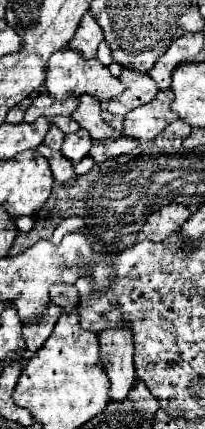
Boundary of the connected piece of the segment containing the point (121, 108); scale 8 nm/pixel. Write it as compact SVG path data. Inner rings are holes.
M130 67L122 71L120 81L124 83L124 93L110 99L108 107L106 107L114 115L126 115L134 107L140 107L140 105L152 101L158 93L158 87L148 73L130 71Z

